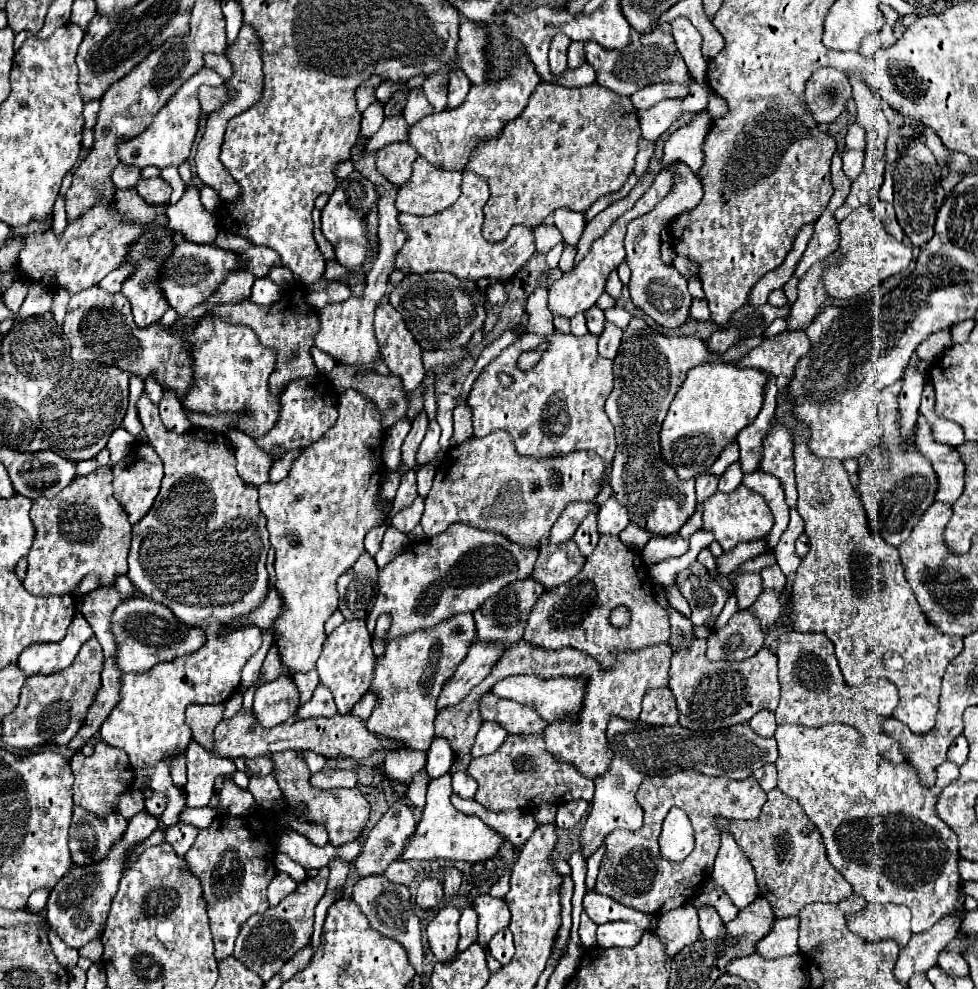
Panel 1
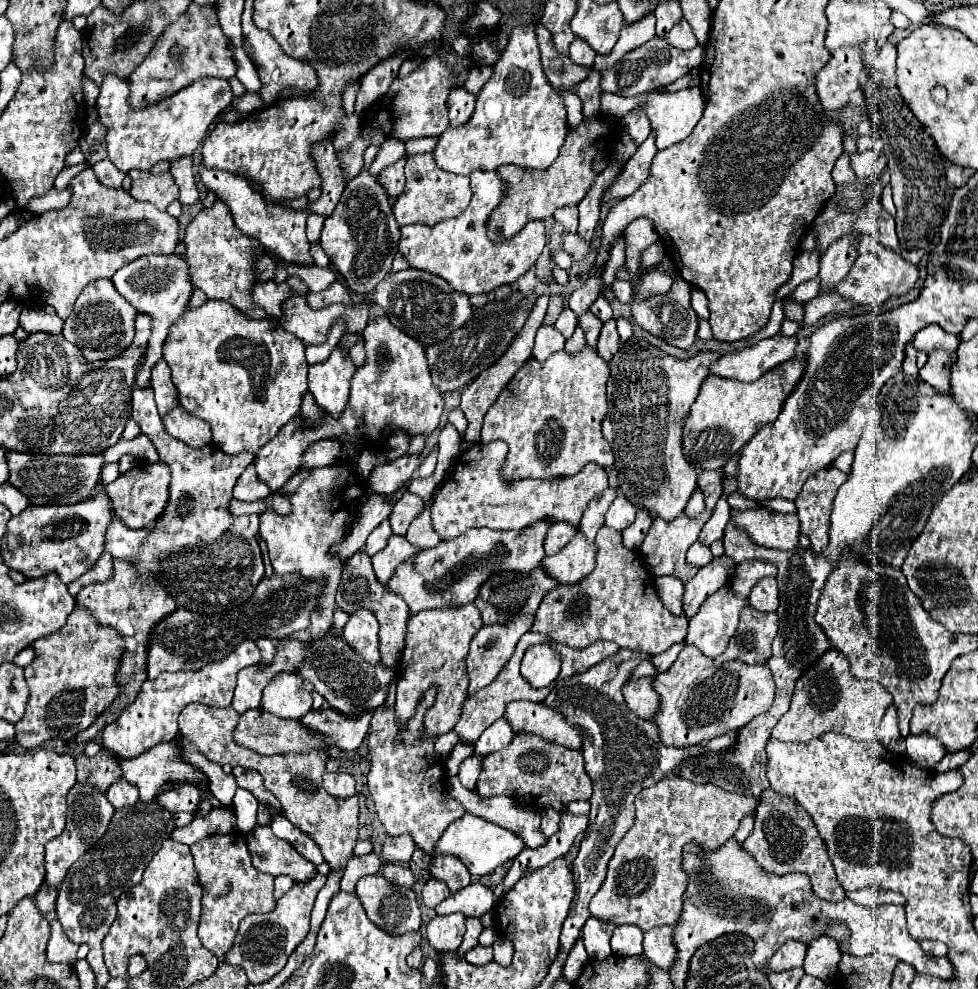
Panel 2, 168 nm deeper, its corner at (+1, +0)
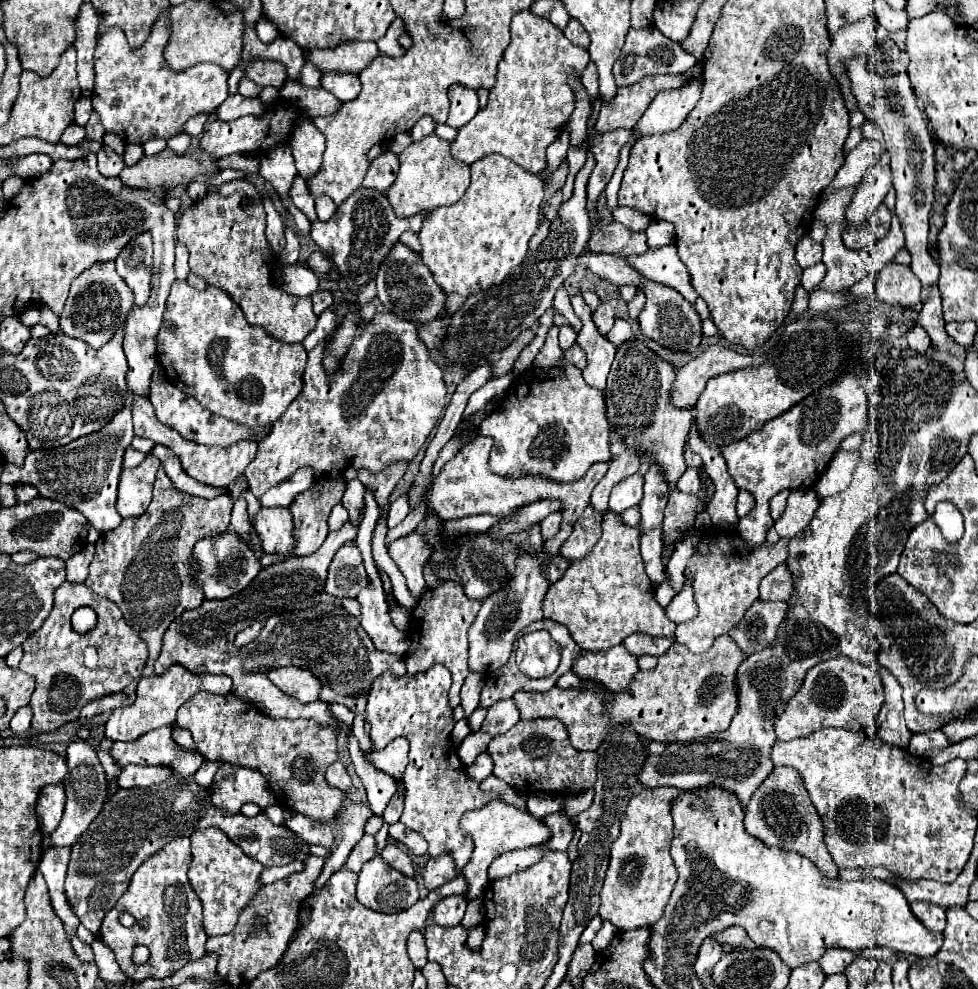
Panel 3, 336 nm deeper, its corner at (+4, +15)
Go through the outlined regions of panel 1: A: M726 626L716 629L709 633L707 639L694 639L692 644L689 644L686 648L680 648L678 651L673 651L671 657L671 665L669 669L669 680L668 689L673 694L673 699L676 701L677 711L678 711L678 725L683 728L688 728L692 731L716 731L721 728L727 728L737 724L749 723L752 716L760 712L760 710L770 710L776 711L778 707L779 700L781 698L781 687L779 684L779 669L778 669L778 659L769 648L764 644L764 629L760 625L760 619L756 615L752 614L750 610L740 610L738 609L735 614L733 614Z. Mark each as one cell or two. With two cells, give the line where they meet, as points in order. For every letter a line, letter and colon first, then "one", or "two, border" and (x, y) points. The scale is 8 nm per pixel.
A: two, border (707, 639), (705, 655), (710, 660), (740, 661), (753, 655), (764, 646)

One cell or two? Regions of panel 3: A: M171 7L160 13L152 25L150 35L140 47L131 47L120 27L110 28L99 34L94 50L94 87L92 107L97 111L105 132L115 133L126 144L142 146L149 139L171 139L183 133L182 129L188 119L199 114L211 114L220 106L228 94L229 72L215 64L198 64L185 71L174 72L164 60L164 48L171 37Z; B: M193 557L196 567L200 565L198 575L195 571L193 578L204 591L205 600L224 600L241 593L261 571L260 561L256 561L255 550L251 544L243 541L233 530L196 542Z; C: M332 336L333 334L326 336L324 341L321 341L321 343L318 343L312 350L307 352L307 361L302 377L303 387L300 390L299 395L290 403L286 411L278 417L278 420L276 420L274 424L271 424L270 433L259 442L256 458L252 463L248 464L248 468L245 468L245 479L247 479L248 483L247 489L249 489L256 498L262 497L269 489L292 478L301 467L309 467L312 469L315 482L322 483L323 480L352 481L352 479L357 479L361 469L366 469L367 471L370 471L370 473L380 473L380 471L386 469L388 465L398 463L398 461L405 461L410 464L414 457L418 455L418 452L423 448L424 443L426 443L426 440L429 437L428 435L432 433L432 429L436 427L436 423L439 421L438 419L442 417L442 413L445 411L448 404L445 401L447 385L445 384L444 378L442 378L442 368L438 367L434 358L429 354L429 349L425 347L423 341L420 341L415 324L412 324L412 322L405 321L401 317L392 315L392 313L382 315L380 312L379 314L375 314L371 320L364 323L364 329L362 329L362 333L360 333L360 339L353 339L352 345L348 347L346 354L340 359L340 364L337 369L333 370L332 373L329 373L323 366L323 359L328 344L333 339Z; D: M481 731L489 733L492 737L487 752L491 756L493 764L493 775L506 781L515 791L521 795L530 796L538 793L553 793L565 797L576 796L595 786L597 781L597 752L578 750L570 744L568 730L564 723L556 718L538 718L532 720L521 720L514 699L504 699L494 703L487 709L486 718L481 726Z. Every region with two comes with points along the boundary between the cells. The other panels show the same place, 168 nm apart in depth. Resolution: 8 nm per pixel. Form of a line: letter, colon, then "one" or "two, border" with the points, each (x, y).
A: one
B: one
C: one
D: two, border (520, 720), (506, 732), (502, 732), (492, 738)

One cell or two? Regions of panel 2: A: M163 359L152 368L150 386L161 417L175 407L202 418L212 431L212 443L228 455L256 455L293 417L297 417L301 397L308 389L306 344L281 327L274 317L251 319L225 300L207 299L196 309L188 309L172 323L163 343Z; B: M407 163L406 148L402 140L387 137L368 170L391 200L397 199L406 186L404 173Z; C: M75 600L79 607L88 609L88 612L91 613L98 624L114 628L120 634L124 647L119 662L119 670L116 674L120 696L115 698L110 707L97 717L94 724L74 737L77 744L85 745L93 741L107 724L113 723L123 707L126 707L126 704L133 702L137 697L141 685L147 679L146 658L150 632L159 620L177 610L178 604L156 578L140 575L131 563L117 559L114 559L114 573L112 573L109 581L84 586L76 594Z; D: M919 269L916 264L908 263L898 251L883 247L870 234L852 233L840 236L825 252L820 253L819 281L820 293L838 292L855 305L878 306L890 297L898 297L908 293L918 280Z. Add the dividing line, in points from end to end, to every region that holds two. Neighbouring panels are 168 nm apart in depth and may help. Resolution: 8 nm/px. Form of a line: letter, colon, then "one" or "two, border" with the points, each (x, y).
A: two, border (164, 358), (169, 368), (171, 381), (177, 392), (178, 406)
B: two, border (405, 155), (387, 165), (379, 173), (379, 181)
C: one
D: two, border (860, 233), (857, 255), (852, 266), (834, 286), (834, 290)

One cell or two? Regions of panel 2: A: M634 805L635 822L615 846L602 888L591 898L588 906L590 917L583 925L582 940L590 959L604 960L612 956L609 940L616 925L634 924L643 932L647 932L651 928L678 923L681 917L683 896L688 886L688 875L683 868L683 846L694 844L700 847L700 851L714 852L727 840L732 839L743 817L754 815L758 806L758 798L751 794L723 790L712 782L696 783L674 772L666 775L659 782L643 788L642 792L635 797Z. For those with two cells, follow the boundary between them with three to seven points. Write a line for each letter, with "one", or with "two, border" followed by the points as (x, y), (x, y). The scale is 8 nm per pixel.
A: two, border (590, 916), (593, 915), (596, 918), (610, 920), (615, 925)

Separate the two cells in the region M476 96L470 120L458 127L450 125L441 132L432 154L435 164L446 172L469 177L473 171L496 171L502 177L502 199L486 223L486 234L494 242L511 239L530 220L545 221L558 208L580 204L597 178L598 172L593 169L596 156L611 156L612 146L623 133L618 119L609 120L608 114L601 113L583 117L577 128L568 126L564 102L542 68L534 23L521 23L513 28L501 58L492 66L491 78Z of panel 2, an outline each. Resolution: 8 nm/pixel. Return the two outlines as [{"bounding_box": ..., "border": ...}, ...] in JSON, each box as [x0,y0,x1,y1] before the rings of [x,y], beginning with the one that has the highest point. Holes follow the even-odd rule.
[{"bounding_box":[432,23,568,177],"border":[[[521,23],[513,28],[501,58],[492,66],[491,78],[476,96],[470,120],[458,127],[450,125],[436,137],[437,144],[432,154],[439,168],[469,177],[473,171],[496,171],[506,164],[543,171],[554,163],[568,132],[567,111],[558,91],[552,88],[543,71],[534,23]]]},{"bounding_box":[486,113,623,241],"border":[[[598,113],[595,116],[583,117],[577,128],[568,126],[563,147],[554,163],[543,171],[516,167],[515,164],[496,168],[496,173],[502,177],[503,188],[502,199],[486,223],[486,234],[491,241],[511,239],[530,220],[545,221],[546,218],[553,217],[558,208],[580,204],[597,178],[598,172],[593,169],[596,156],[611,156],[612,146],[623,133],[619,120],[609,120],[607,115]]]}]

